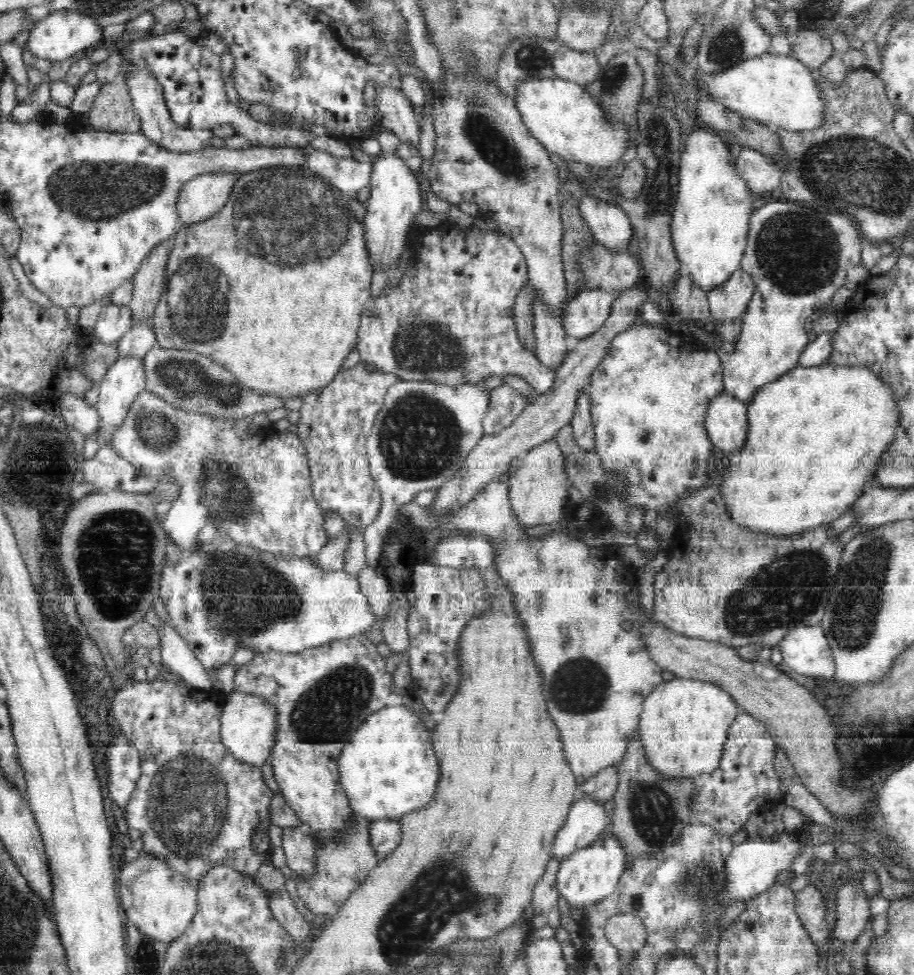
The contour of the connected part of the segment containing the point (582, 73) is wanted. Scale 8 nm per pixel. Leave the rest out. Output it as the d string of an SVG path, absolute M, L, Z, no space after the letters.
M564 44L560 45L552 58L552 68L556 77L583 86L596 80L601 67L593 52L580 52Z

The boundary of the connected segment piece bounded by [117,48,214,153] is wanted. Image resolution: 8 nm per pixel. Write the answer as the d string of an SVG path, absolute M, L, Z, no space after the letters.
M124 48L120 49L121 51L117 52L122 55L122 60L126 64L127 69L123 74L123 80L127 84L134 110L141 116L140 132L145 133L147 137L150 137L150 140L161 145L162 148L171 149L177 153L187 153L195 149L207 149L210 147L208 143L214 136L212 130L189 129L178 126L172 120L167 104L165 103L161 81L157 79L152 68L144 64L144 61L139 63L139 59L136 61L128 60L128 51L124 50Z

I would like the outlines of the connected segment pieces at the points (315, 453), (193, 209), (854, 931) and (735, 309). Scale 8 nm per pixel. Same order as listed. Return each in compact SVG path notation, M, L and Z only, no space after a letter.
M360 360L353 368L343 369L333 383L304 396L295 435L306 449L313 497L324 517L337 515L348 525L365 527L378 516L382 498L369 469L366 440L384 405L388 387L398 380L394 374L368 372Z
M237 170L200 173L178 192L177 213L181 225L201 223L221 211L240 178Z
M846 886L838 892L836 919L832 935L844 944L854 944L872 920L869 899L862 890Z
M741 268L735 270L727 281L716 285L707 293L709 311L714 324L742 318L755 289L751 276Z

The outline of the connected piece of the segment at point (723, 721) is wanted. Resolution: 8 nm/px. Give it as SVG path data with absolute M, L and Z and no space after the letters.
M668 676L646 696L639 720L639 740L647 763L664 778L692 779L718 768L730 725L740 712L728 691L710 681Z

